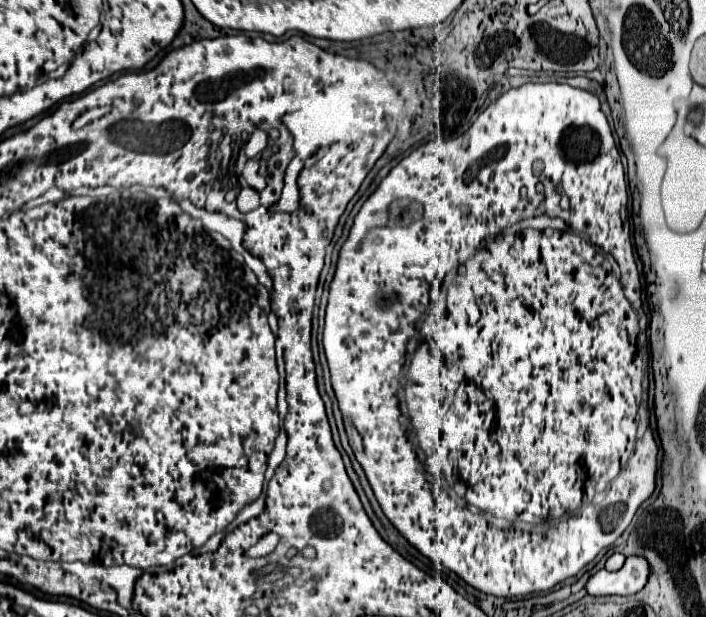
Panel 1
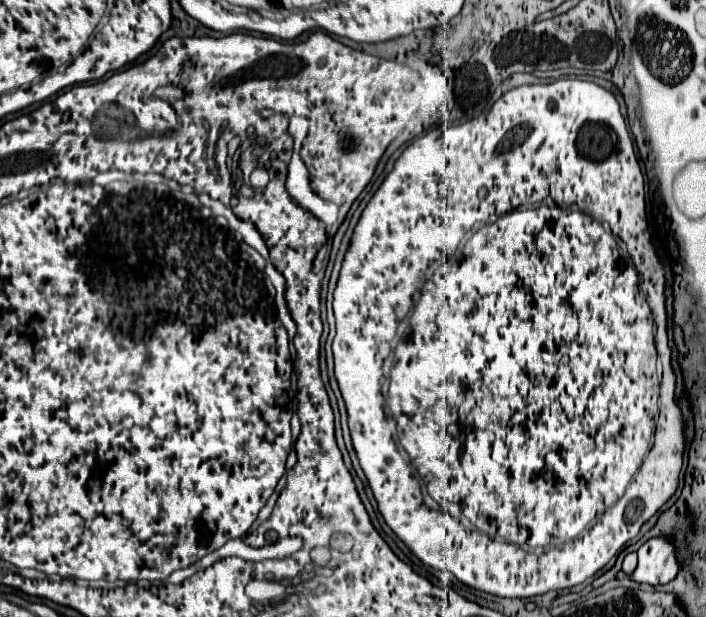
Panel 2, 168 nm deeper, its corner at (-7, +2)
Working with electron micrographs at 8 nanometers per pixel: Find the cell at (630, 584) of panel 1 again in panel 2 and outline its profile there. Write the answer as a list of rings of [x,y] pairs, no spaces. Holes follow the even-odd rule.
[[[653,537],[639,549],[639,565],[633,575],[619,573],[619,579],[629,577],[637,583],[649,583],[649,585],[663,585],[673,581],[673,577],[679,573],[677,563],[677,549],[673,549],[673,541],[669,537]]]

